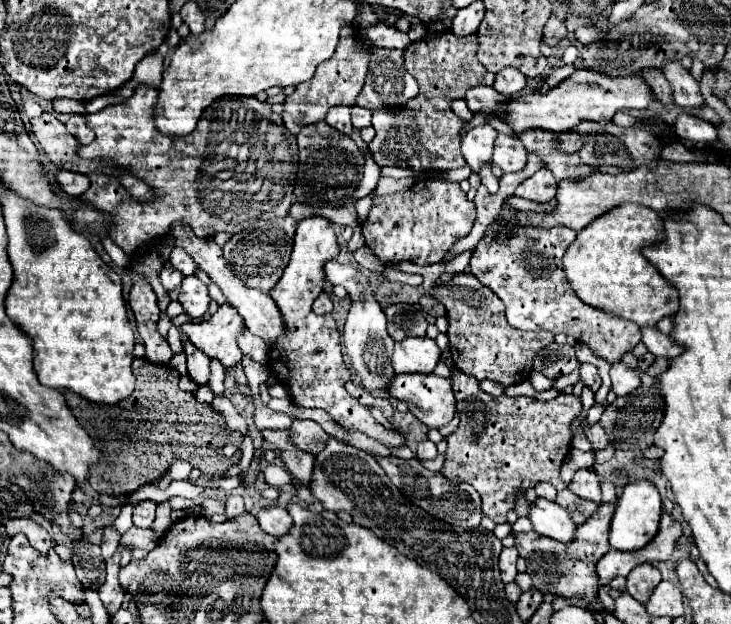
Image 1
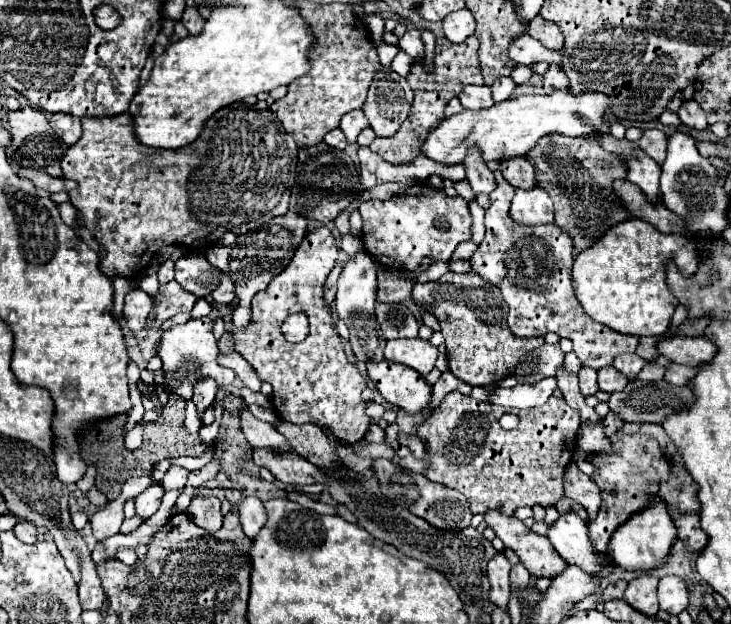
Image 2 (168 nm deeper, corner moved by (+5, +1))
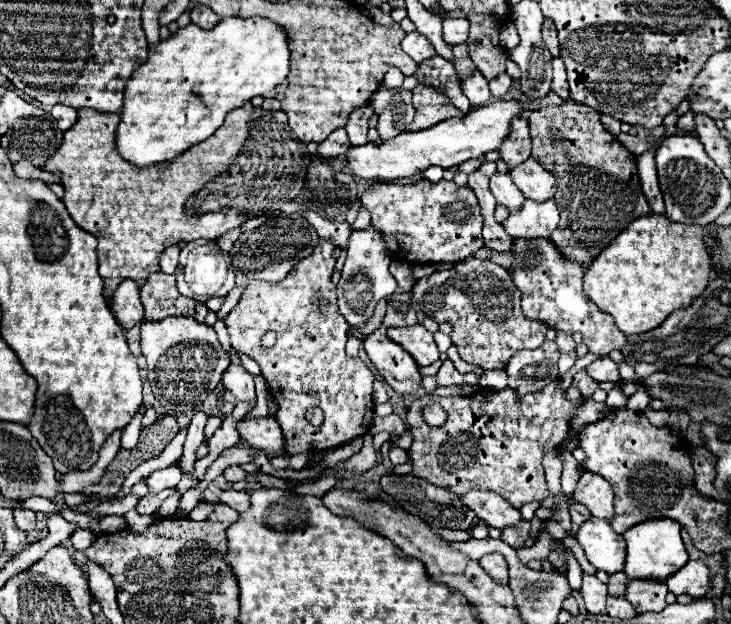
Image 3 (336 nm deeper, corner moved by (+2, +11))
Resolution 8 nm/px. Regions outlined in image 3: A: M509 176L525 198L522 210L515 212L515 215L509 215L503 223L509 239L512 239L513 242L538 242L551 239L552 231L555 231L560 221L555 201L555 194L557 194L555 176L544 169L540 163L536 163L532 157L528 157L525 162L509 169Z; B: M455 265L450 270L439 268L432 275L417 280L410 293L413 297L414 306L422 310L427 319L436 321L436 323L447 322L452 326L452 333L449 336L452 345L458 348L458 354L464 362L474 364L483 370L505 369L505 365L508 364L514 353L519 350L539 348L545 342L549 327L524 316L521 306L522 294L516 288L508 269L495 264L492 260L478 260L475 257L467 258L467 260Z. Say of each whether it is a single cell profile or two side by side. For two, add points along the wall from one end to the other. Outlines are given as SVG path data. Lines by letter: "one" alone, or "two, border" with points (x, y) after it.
A: two, border (525, 199), (534, 199), (539, 202), (551, 198), (554, 199)
B: one

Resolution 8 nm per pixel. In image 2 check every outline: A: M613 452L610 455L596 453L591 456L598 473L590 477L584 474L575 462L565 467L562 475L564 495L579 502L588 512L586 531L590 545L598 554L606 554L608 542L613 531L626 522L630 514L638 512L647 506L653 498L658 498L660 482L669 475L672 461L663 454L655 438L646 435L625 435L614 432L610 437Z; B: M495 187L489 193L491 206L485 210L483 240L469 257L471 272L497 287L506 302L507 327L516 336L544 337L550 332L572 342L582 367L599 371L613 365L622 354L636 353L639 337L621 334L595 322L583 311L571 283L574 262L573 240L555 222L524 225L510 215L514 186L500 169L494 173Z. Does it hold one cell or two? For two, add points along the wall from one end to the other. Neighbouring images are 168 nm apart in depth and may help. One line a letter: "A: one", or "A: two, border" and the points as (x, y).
A: two, border (592, 477), (599, 488), (601, 506), (597, 510), (596, 515), (588, 520)
B: one

